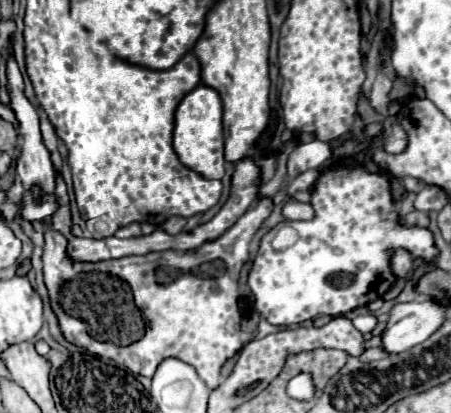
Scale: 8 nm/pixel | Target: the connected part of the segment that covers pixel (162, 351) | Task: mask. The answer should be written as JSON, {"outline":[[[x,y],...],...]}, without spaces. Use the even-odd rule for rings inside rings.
{"outline":[[[261,198],[251,210],[247,210],[227,232],[223,232],[217,240],[211,240],[211,242],[205,242],[201,244],[199,248],[191,250],[191,252],[175,252],[175,250],[165,250],[165,252],[151,252],[151,254],[145,254],[145,256],[125,256],[125,258],[117,258],[117,260],[105,260],[105,262],[75,262],[67,256],[67,238],[49,228],[45,230],[45,246],[43,246],[43,278],[45,278],[45,286],[49,290],[49,298],[51,298],[51,304],[53,304],[53,310],[55,310],[55,316],[59,316],[59,328],[63,330],[63,336],[75,344],[75,346],[81,348],[87,348],[91,354],[97,354],[101,358],[109,358],[109,360],[115,360],[117,364],[129,368],[131,372],[135,374],[141,374],[141,376],[147,376],[151,378],[151,374],[155,374],[155,366],[159,366],[159,362],[163,358],[169,358],[169,356],[175,356],[175,358],[183,358],[183,362],[189,362],[191,366],[195,366],[197,374],[203,378],[203,382],[209,386],[209,388],[215,388],[219,386],[219,370],[221,366],[231,358],[235,356],[241,346],[243,346],[243,340],[241,340],[241,328],[239,328],[239,322],[241,322],[241,314],[239,314],[239,308],[237,308],[237,298],[239,298],[239,290],[237,290],[237,278],[239,278],[239,272],[243,268],[243,264],[249,260],[249,242],[253,238],[253,234],[257,232],[257,228],[261,226],[261,222],[271,214],[273,210],[273,204],[271,200],[267,198]],[[157,266],[173,266],[177,270],[181,270],[181,276],[171,282],[171,284],[159,284],[155,280],[155,268]],[[93,270],[99,270],[99,272],[109,272],[111,276],[119,276],[119,280],[127,282],[131,286],[131,292],[133,292],[133,300],[135,300],[135,308],[139,310],[139,314],[147,320],[147,326],[145,326],[145,334],[137,340],[137,342],[131,342],[129,346],[115,346],[115,344],[99,344],[92,340],[89,334],[89,328],[87,324],[79,322],[79,320],[71,320],[63,308],[59,306],[59,284],[63,280],[69,280],[81,272],[93,272]]]}

